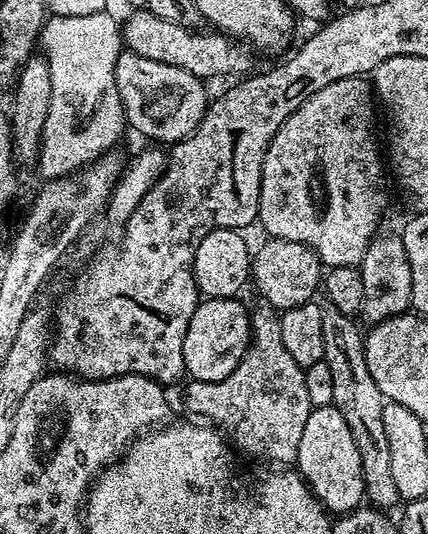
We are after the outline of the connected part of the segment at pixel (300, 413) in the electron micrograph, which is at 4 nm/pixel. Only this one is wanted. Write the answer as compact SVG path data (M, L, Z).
M266 303L259 307L253 307L250 312L252 341L242 362L218 382L189 379L183 385L184 404L196 415L193 417L223 433L235 451L237 448L248 456L261 456L264 460L277 460L280 466L292 466L296 463L298 441L302 439L302 430L313 406L306 391L304 369L290 358L282 342L277 309Z

